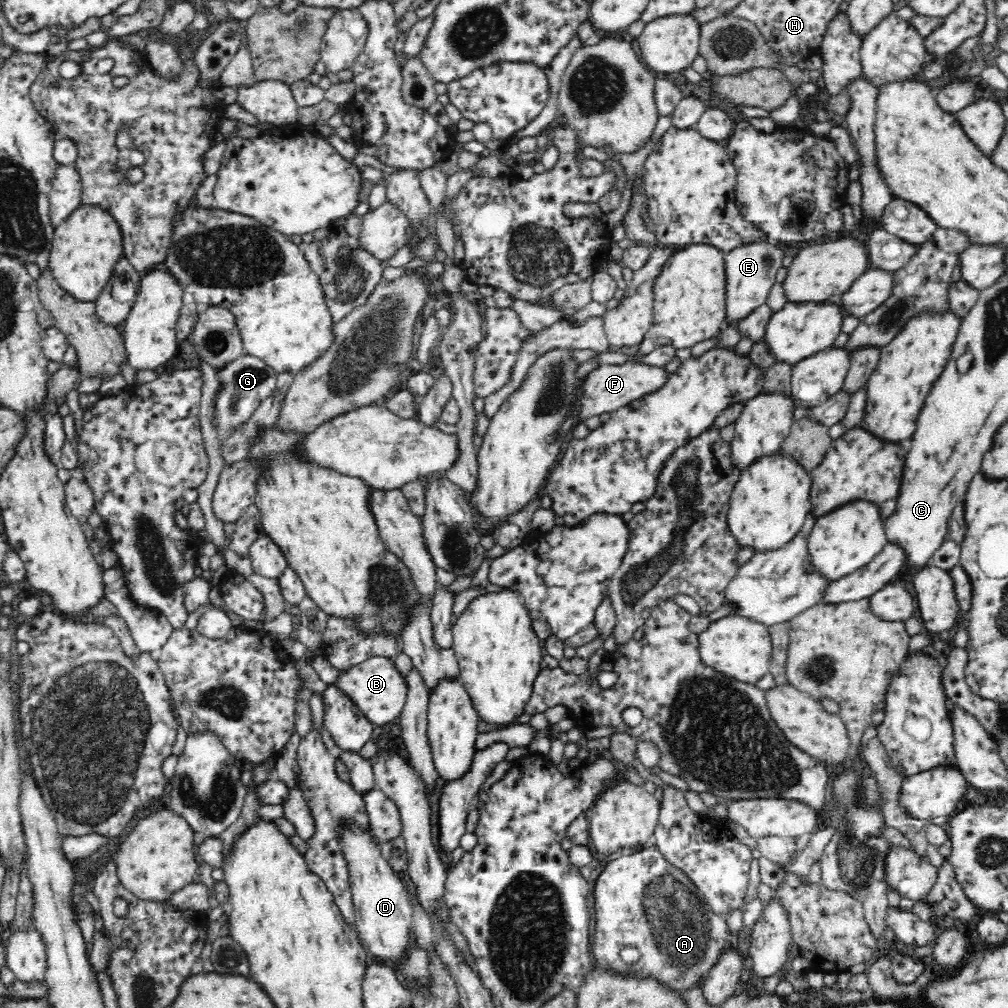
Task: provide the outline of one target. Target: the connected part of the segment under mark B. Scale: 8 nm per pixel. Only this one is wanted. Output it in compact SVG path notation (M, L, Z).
M374 656L358 666L342 671L342 676L336 683L346 695L352 697L352 701L362 709L366 718L370 719L374 726L396 722L408 696L408 681L396 668L394 659L383 656Z

